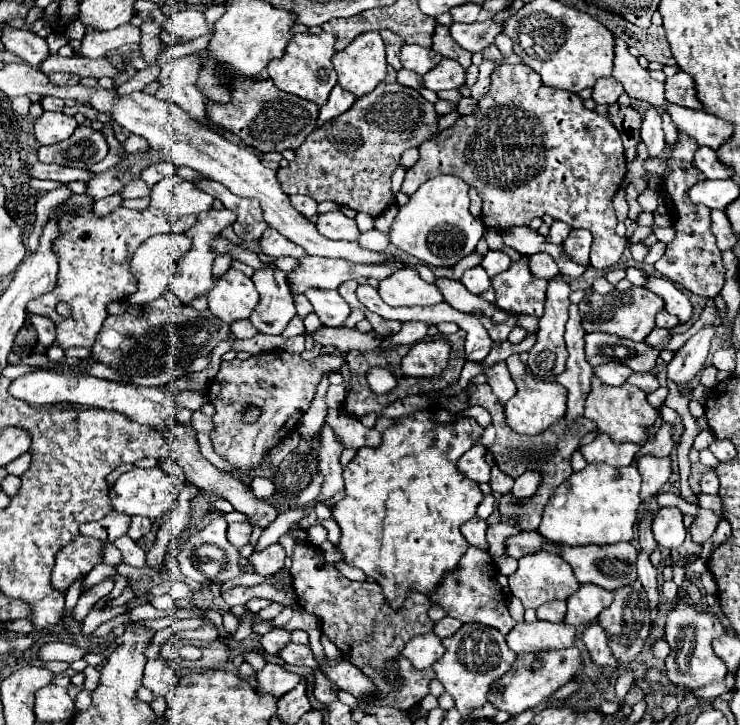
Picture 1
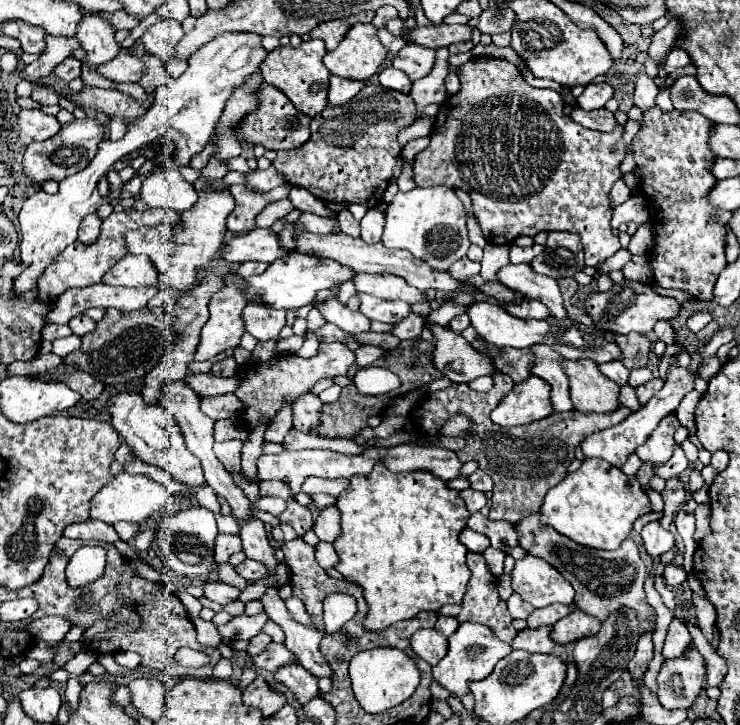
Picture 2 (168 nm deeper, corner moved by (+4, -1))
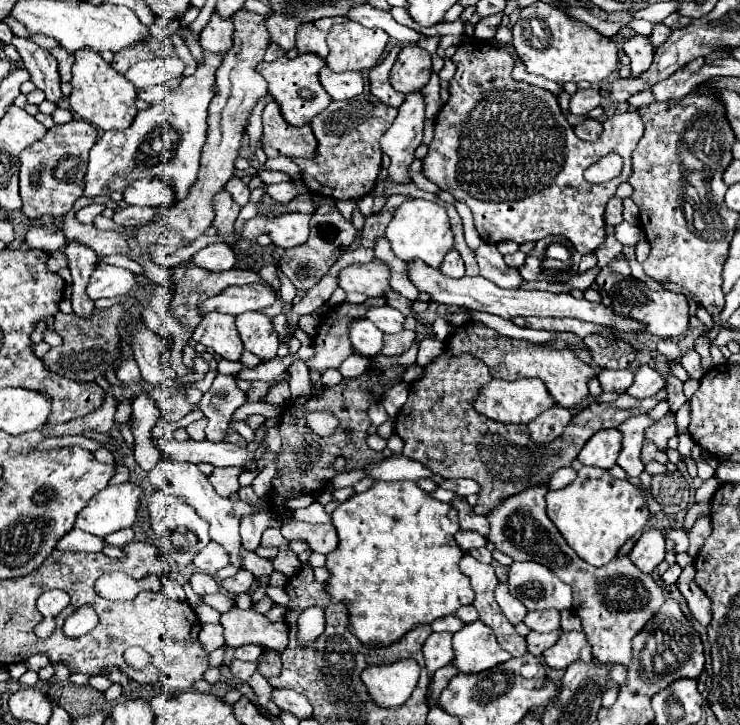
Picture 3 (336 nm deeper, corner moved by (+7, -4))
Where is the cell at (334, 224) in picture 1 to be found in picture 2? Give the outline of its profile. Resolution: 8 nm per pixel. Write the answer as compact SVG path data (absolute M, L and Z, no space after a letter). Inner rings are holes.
M304 212L296 222L300 222L300 226L304 224L304 228L310 230L310 232L314 232L314 234L334 234L334 232L338 232L338 222L336 222L334 216L320 218L316 214Z

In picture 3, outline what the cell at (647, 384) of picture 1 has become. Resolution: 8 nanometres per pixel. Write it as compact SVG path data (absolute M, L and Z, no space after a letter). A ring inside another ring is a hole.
M641 365L627 393L633 395L635 399L645 399L645 397L653 397L653 393L657 393L661 387L665 387L665 379L661 377L661 373L657 373L649 365Z

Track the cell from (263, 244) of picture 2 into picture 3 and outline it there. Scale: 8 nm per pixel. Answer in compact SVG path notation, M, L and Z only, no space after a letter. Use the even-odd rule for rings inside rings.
M213 243L213 245L207 245L203 247L201 251L197 251L193 257L191 257L191 263L201 267L201 269L207 269L211 273L217 273L217 271L227 271L227 269L233 269L235 263L237 263L237 253L225 245L225 243Z

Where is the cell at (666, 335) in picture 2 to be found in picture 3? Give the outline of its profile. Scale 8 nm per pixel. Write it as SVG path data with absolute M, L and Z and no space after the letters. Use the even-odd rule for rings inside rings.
M663 339L663 341L659 341L657 351L659 351L661 355L665 355L671 363L677 363L679 357L681 357L681 349L677 347L675 339Z

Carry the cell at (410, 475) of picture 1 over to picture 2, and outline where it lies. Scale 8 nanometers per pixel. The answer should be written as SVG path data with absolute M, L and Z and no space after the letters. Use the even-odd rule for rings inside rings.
M376 462L368 476L352 476L350 486L340 494L336 506L342 514L342 534L334 542L340 556L336 570L348 580L364 588L368 616L364 628L384 630L394 622L414 618L420 610L436 612L444 604L460 604L470 580L466 566L466 548L458 542L458 534L466 528L470 512L458 490L436 478L428 470L390 472L382 462Z

